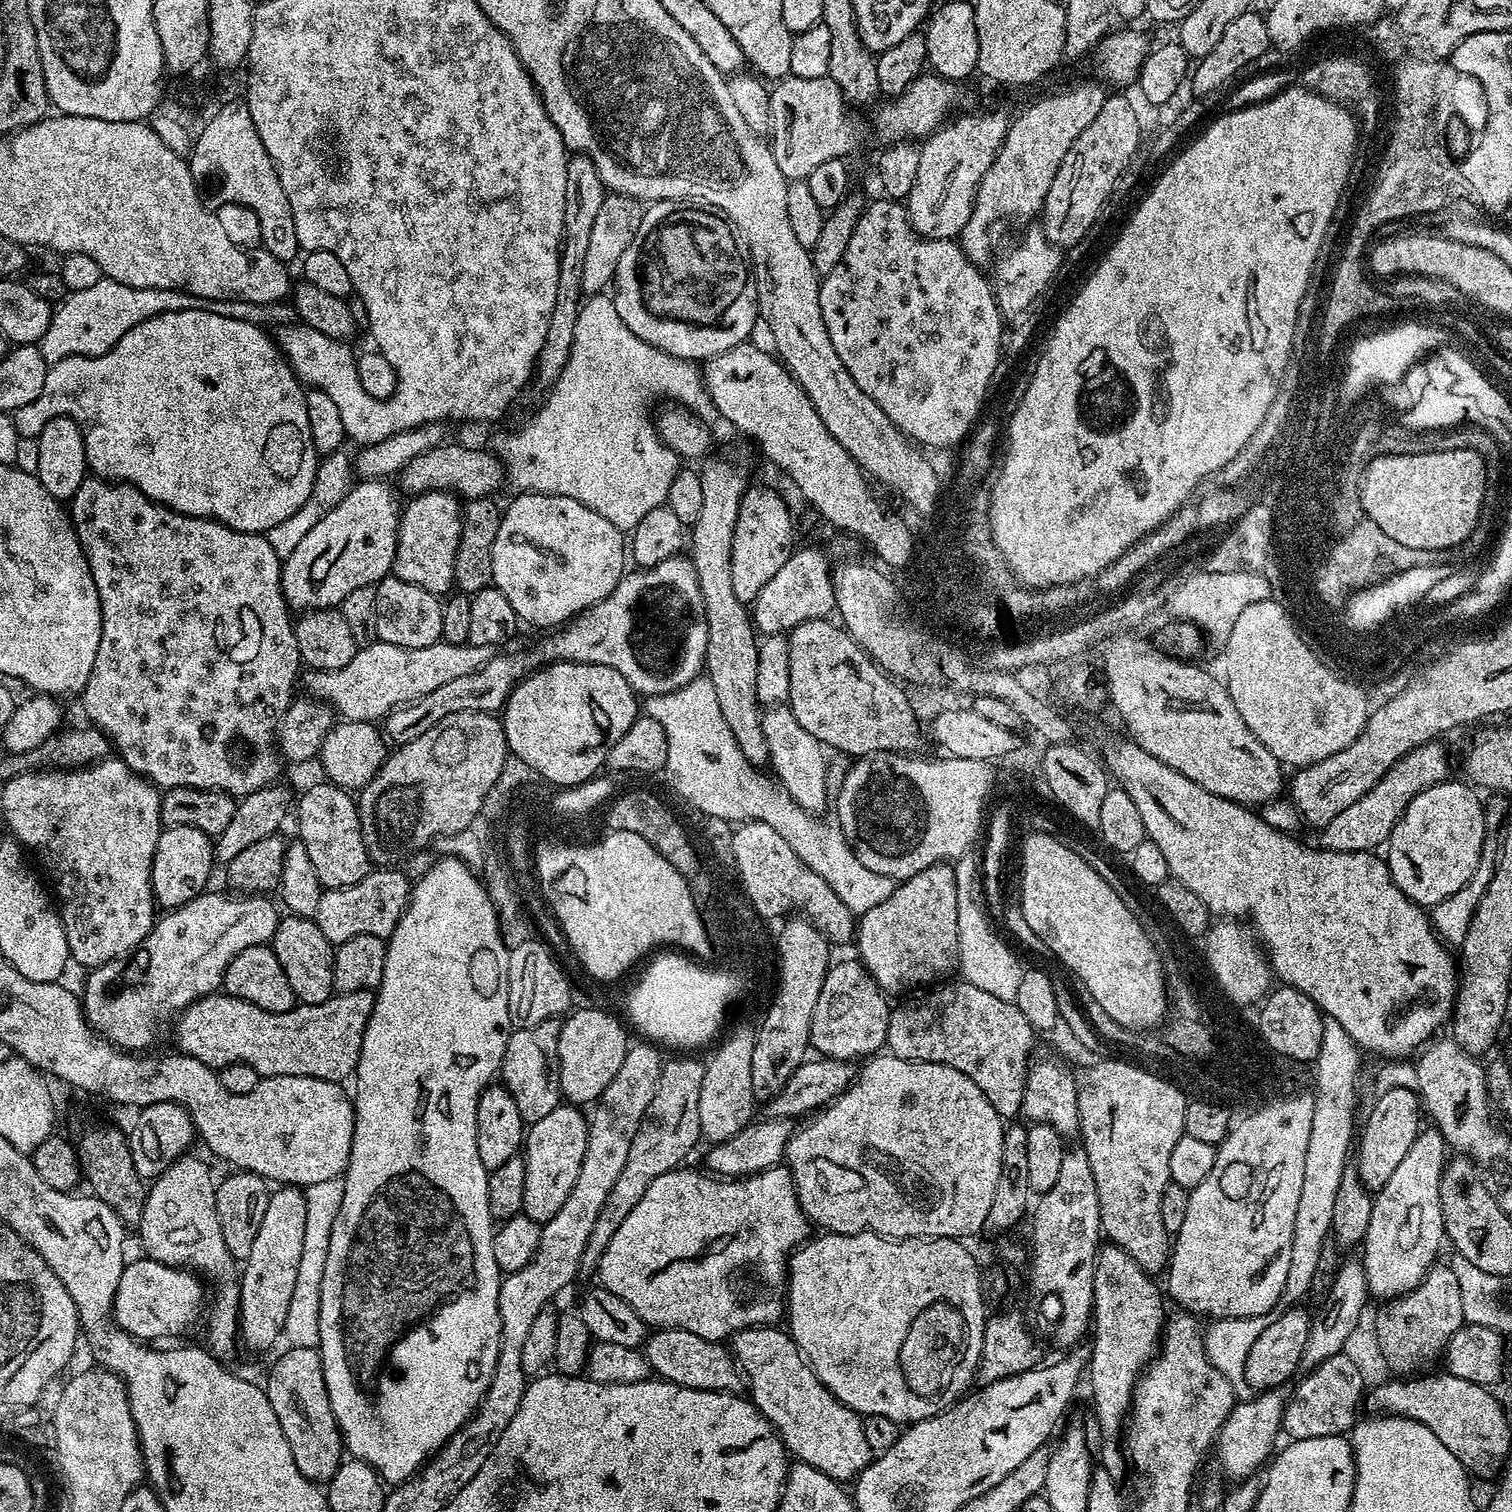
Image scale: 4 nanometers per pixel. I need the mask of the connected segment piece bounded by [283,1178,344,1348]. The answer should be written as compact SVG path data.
M329 1178L327 1182L314 1182L307 1185L303 1193L306 1198L306 1235L302 1241L302 1262L298 1262L298 1278L294 1281L294 1295L290 1298L283 1334L289 1348L316 1348L320 1342L318 1314L322 1302L322 1270L326 1270L330 1230L334 1230L334 1218L338 1218L338 1210L342 1210L344 1181L341 1178Z

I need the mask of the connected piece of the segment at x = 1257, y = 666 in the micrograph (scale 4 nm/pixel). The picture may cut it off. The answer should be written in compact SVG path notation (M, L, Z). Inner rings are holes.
M1276 600L1255 601L1246 606L1222 649L1222 676L1234 706L1238 706L1238 714L1242 714L1242 720L1250 726L1262 746L1266 746L1266 750L1270 750L1270 754L1274 754L1283 765L1301 768L1330 758L1330 754L1346 750L1346 746L1353 744L1364 729L1364 697L1352 685L1341 684L1305 651L1304 644L1296 639Z

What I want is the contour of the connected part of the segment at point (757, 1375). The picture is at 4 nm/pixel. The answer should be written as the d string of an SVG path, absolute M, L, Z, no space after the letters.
M757 1326L737 1332L730 1340L730 1351L738 1361L743 1375L746 1377L746 1392L756 1409L772 1423L784 1447L799 1463L809 1464L817 1468L837 1482L855 1481L856 1475L871 1464L874 1454L870 1446L866 1446L866 1434L862 1434L862 1417L860 1413L847 1408L822 1381L814 1374L814 1370L804 1359L800 1347L792 1341L787 1331L780 1326Z

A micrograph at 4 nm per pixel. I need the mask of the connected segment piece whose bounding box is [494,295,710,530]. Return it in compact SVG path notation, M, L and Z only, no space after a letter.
M611 295L588 296L581 303L578 326L574 326L570 358L549 388L552 389L540 412L534 413L528 424L496 440L494 452L500 457L507 483L512 483L517 493L541 492L574 498L574 502L590 506L594 514L602 514L602 518L616 528L635 530L650 510L667 501L670 482L674 482L674 474L682 467L681 457L664 445L654 416L648 411L655 400L679 402L689 410L707 409L710 401L701 369L691 360L679 360L650 346L650 342L642 342L642 338L622 322Z

